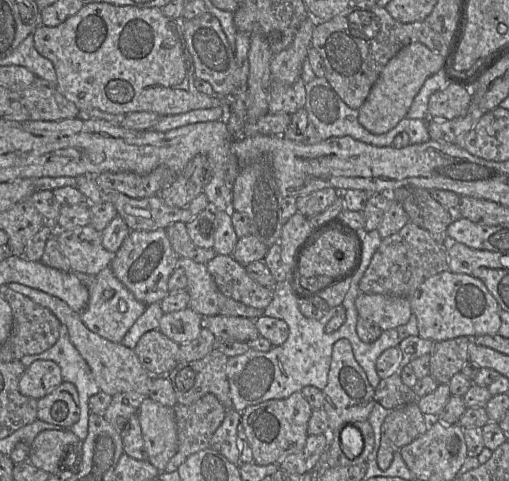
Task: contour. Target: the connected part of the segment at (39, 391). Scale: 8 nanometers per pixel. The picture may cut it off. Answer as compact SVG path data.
M36 360L25 369L19 381L19 392L38 400L62 381L58 364L51 360Z

